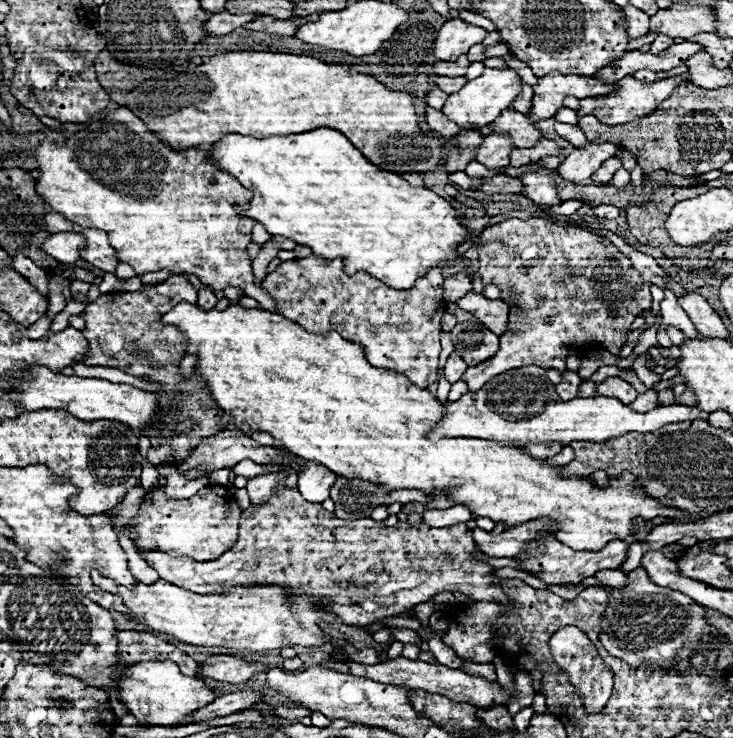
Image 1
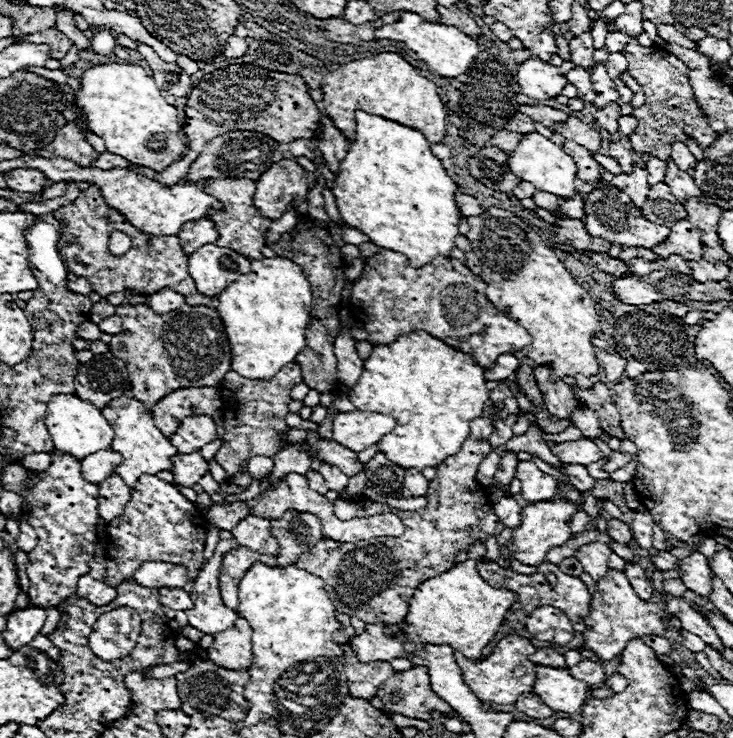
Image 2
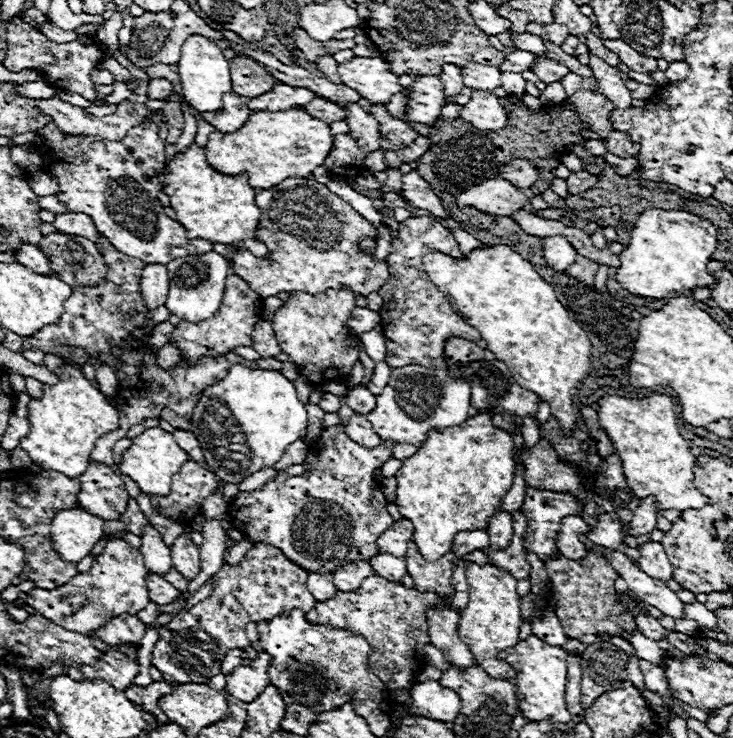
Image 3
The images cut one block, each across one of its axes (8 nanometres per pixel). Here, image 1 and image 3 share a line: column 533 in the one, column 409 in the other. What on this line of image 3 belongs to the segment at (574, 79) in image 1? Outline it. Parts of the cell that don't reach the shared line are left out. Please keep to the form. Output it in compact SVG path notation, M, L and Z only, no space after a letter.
M420 76L410 88L412 94L408 100L406 120L436 128L436 124L442 120L440 110L442 106L446 106L442 82L436 76Z

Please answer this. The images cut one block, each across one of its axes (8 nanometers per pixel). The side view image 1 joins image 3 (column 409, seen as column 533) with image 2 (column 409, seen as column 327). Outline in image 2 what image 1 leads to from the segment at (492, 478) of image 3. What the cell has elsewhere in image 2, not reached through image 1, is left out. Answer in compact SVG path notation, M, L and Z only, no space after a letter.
M416 330L410 334L402 334L392 344L374 346L370 358L364 362L364 372L358 384L348 392L348 396L358 410L382 412L392 416L396 420L396 428L380 440L380 452L384 452L394 464L400 464L402 468L422 470L426 466L438 466L462 448L464 440L470 434L468 422L482 414L488 392L490 390L486 388L484 370L476 366L470 354L458 352L442 340L430 336L428 332Z

